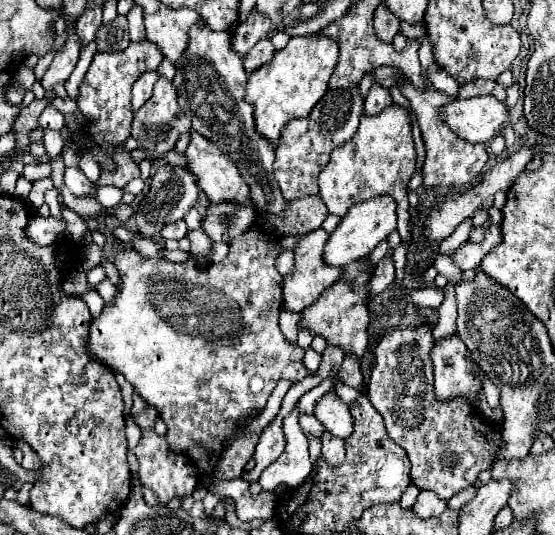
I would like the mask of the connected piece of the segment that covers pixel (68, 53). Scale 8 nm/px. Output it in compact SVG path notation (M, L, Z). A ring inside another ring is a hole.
M70 22L66 26L66 42L62 44L62 48L56 52L50 68L46 70L44 78L42 78L42 86L44 90L52 90L54 84L66 82L72 74L72 70L76 68L76 62L80 58L80 38L76 38L76 28L74 22Z

